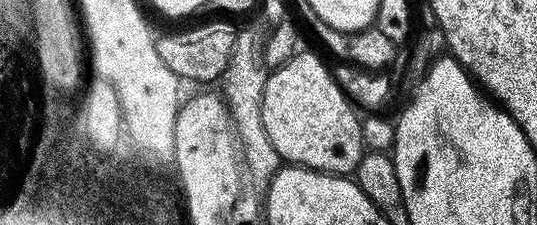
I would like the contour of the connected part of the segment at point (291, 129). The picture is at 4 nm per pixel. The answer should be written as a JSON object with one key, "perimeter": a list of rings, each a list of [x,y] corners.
{"perimeter":[[[296,51],[284,65],[269,72],[262,91],[262,123],[281,162],[289,165],[352,175],[366,152],[357,110],[333,79],[331,68],[324,66],[316,53]]]}

